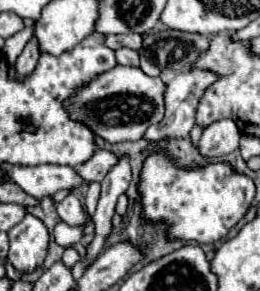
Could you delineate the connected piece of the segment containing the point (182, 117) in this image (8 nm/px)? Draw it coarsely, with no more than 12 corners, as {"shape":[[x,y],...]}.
{"shape":[[189,68],[165,84],[165,118],[147,142],[187,138],[201,94],[217,80]]}

